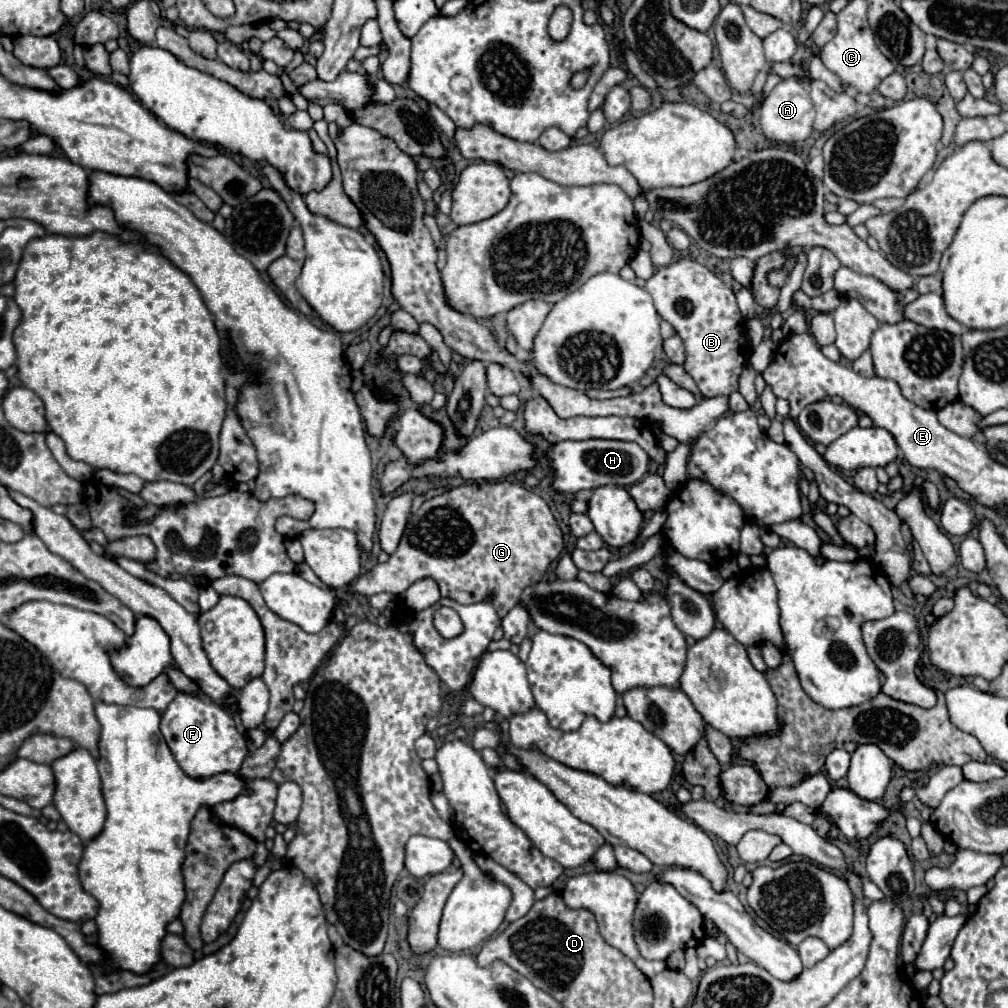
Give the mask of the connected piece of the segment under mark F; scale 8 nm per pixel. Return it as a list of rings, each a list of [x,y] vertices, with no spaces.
[[[180,692],[170,708],[160,718],[160,732],[176,758],[178,766],[190,778],[210,778],[220,772],[238,774],[238,768],[248,754],[246,738],[236,730],[232,716],[214,702],[204,702],[200,696]]]

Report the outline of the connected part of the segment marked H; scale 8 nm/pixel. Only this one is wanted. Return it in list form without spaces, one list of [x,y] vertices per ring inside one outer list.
[[[596,438],[582,442],[566,440],[554,444],[548,452],[548,458],[556,470],[552,486],[562,494],[576,494],[580,490],[590,490],[606,484],[628,488],[642,480],[650,466],[648,454],[636,442],[624,440],[596,440]]]

